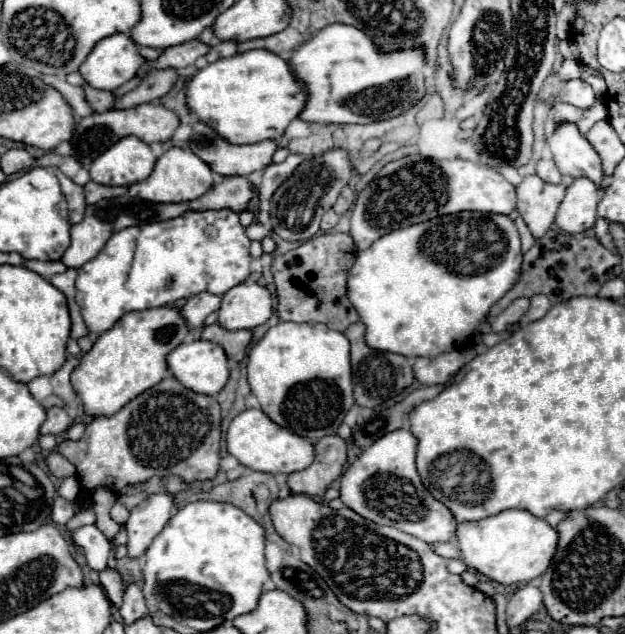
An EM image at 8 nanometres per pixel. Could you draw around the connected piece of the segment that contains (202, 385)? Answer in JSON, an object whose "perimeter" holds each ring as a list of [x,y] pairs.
{"perimeter":[[[202,339],[178,345],[168,357],[168,367],[182,385],[204,395],[218,395],[230,377],[226,351]]]}

